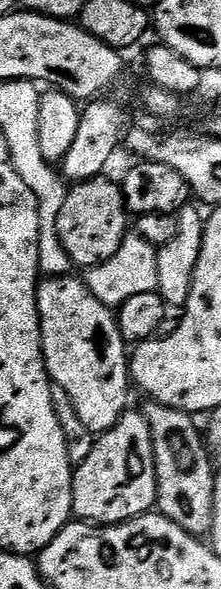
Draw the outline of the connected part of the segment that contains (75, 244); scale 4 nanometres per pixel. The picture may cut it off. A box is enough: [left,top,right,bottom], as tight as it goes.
[58,176,128,268]

